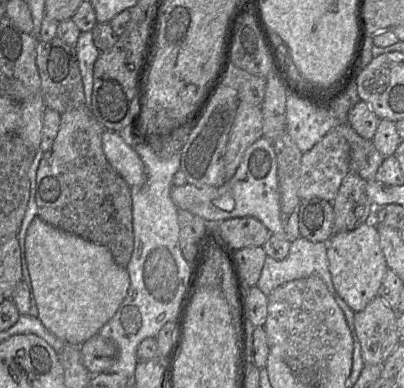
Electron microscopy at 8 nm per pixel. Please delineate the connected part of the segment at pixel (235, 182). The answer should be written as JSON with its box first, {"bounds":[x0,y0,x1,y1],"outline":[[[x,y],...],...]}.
{"bounds":[170,137,285,235],"outline":[[[261,137],[250,145],[234,175],[219,185],[197,187],[186,183],[173,186],[170,196],[178,209],[183,209],[202,218],[210,225],[217,225],[230,218],[254,217],[274,235],[285,235],[284,215],[280,208],[280,193],[277,175],[277,157],[273,143]]]}

